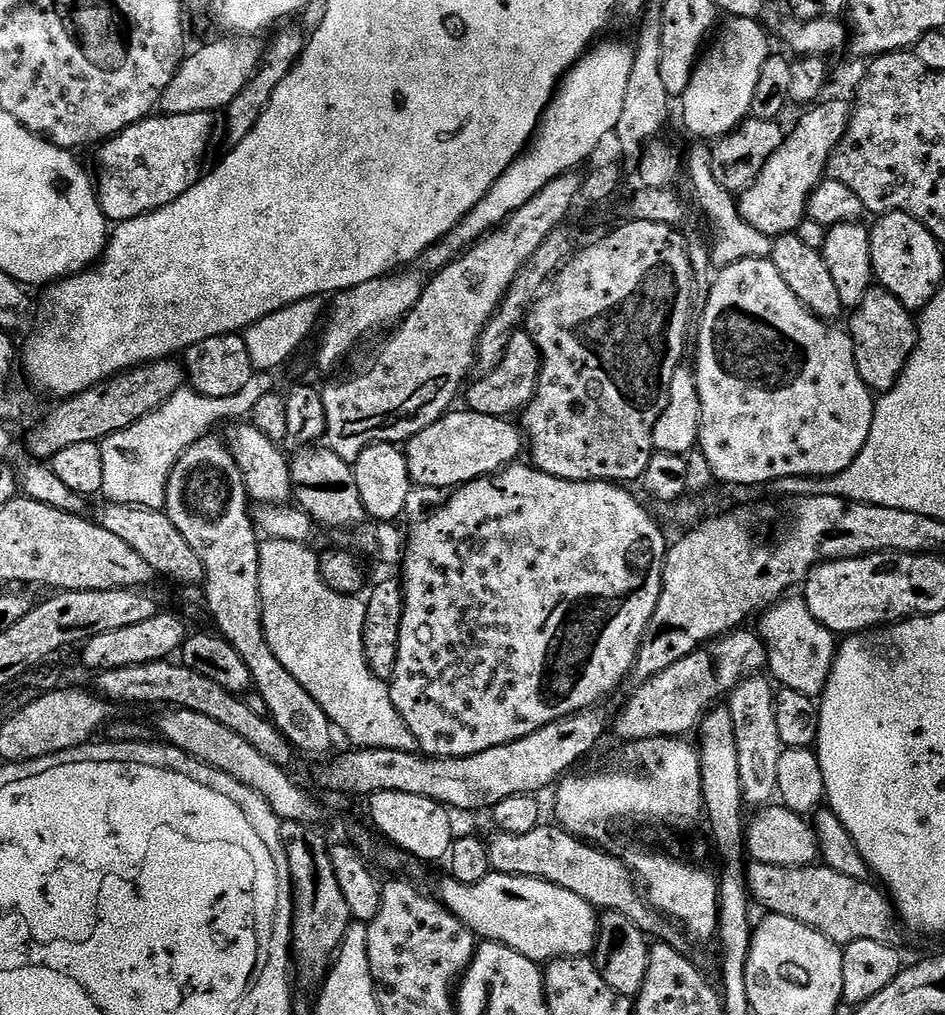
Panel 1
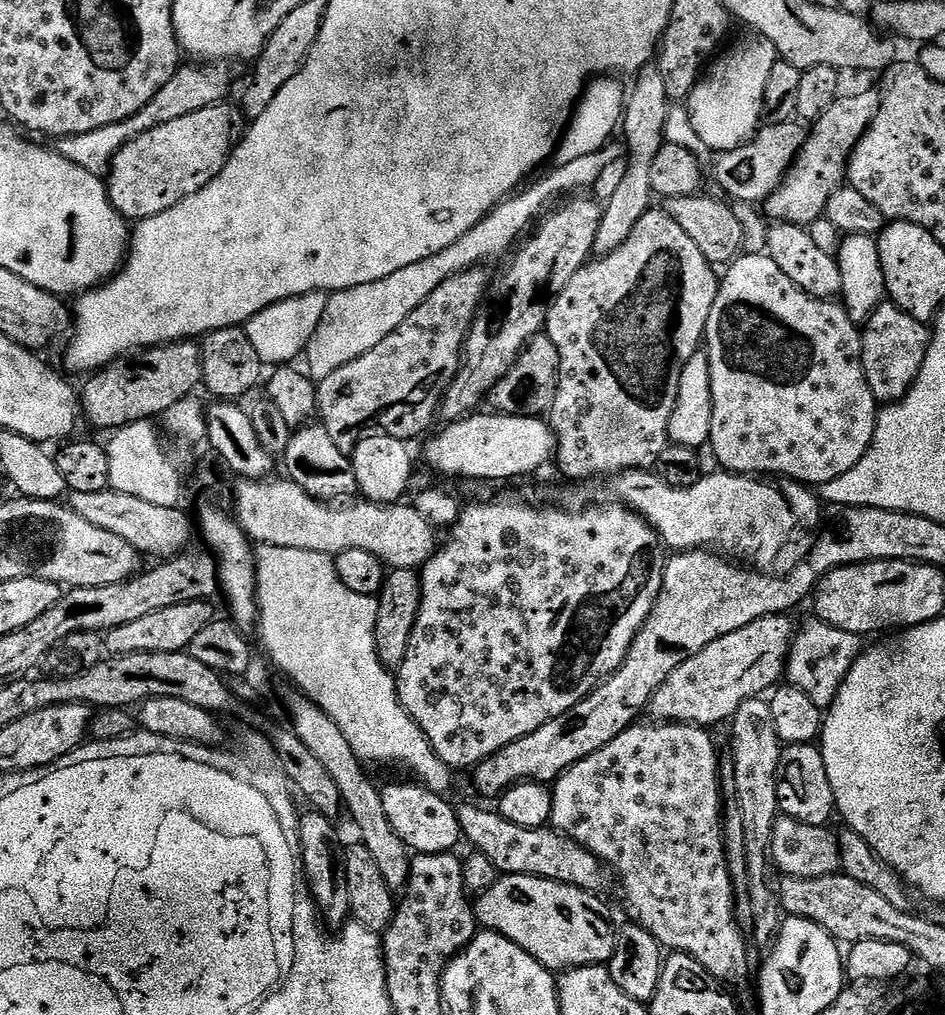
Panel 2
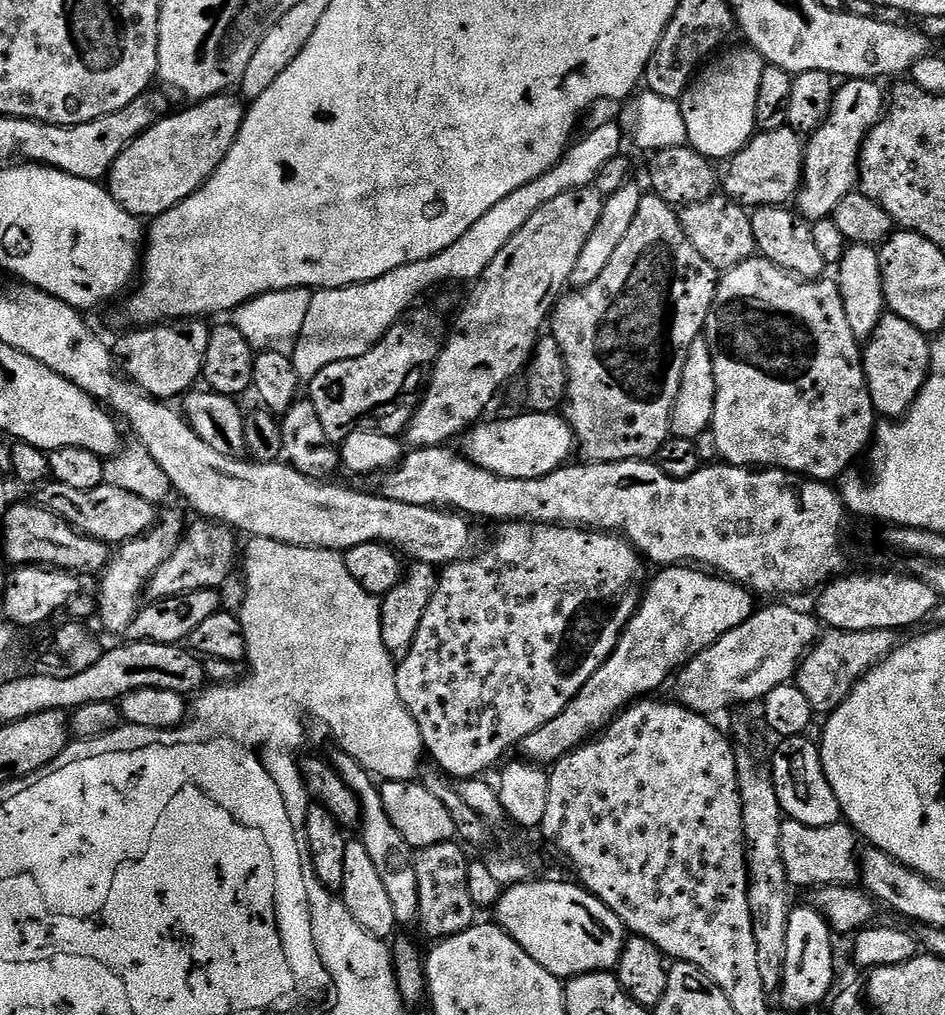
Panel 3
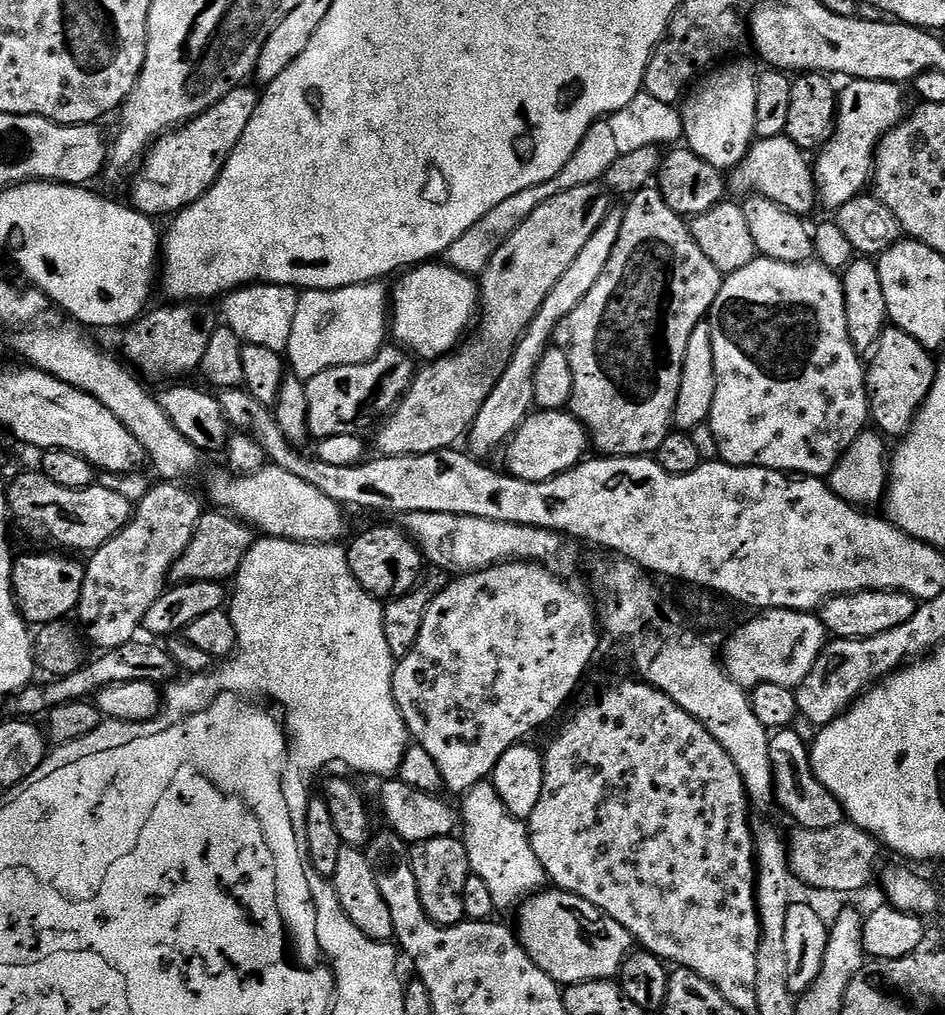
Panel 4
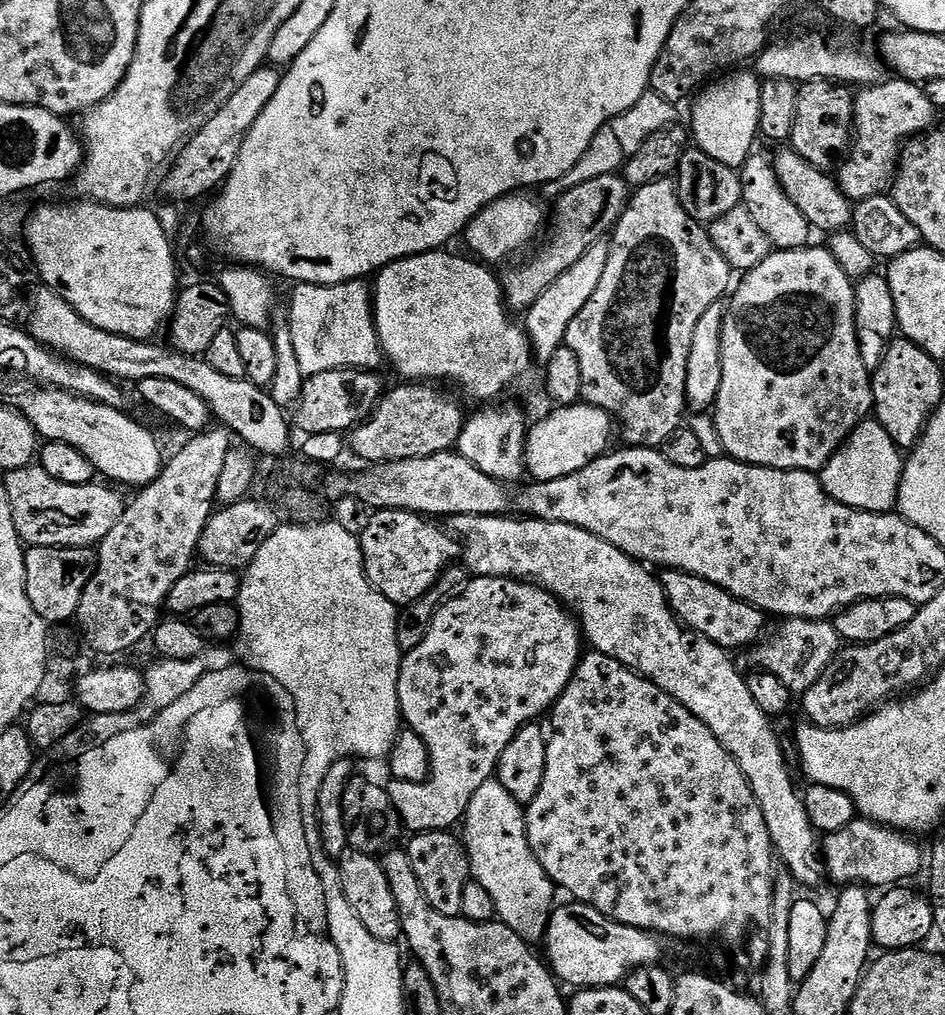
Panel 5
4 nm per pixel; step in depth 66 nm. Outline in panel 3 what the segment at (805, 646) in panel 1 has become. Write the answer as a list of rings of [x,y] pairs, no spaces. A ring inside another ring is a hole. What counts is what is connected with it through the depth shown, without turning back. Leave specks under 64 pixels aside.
[[[828,630],[817,639],[811,650],[804,655],[796,669],[794,683],[806,694],[813,713],[831,714],[847,698],[861,676],[880,663],[896,649],[897,633],[893,630],[870,630],[869,632],[837,632]]]

